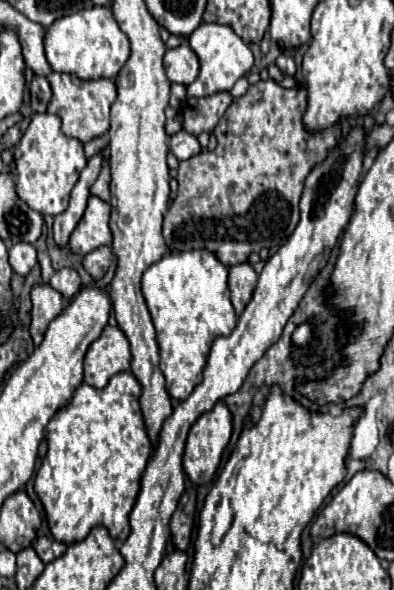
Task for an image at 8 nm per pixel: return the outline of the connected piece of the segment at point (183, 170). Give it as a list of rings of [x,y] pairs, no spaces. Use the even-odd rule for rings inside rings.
[[[274,79],[250,85],[246,95],[232,101],[228,111],[214,127],[218,147],[214,151],[198,153],[178,167],[178,191],[164,217],[164,239],[172,253],[208,249],[226,267],[248,261],[248,255],[260,249],[276,249],[292,235],[298,223],[298,201],[304,189],[308,171],[328,155],[340,139],[340,125],[334,123],[324,131],[306,129],[302,117],[308,107],[308,93],[304,85],[286,89]]]

